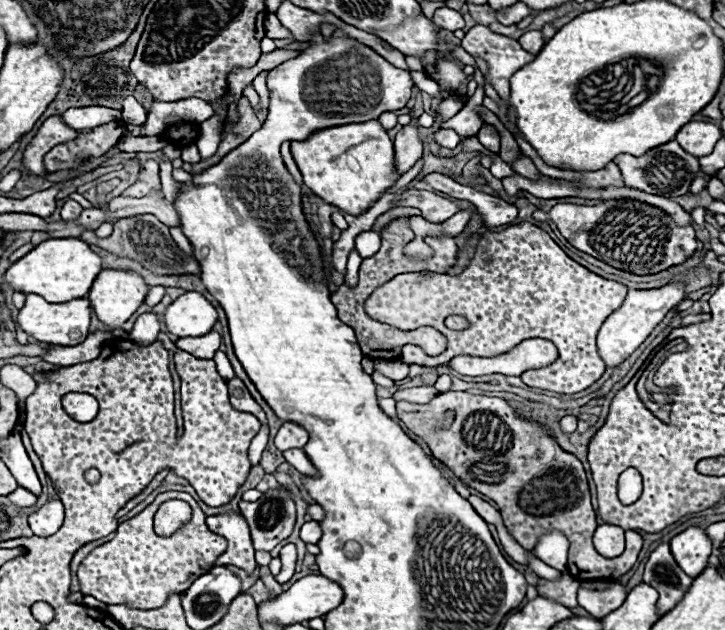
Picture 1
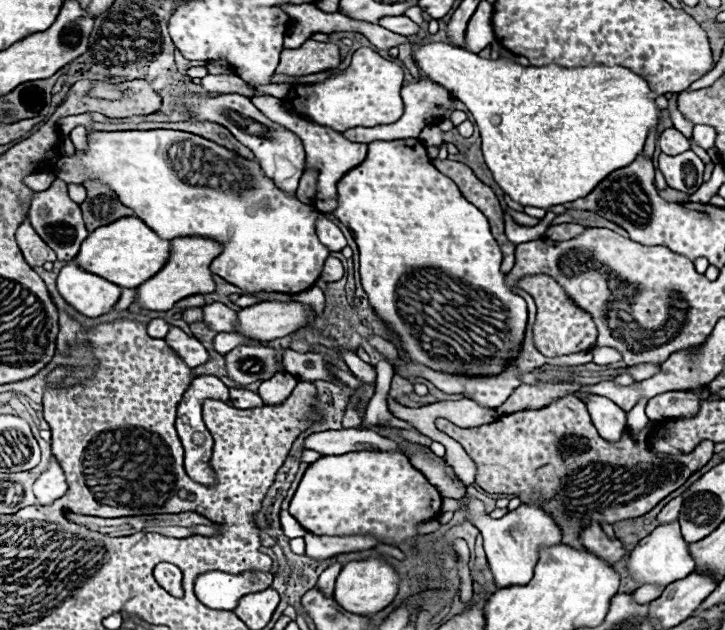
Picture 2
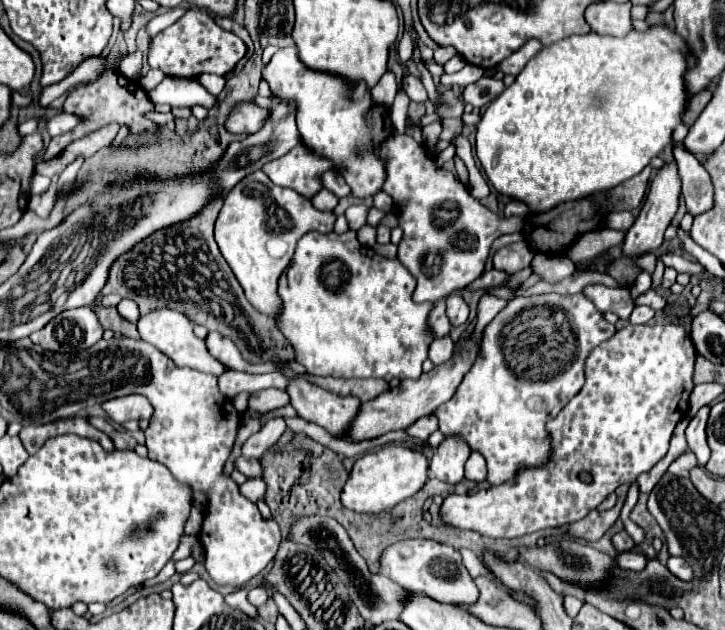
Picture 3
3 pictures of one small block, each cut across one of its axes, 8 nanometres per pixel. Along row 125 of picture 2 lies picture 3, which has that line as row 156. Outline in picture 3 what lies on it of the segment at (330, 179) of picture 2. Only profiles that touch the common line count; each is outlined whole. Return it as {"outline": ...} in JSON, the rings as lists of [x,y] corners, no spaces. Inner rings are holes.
{"outline":[[[296,146],[288,154],[270,160],[262,166],[262,172],[278,186],[292,188],[306,198],[312,198],[320,188],[320,174],[330,170],[332,164],[306,146]]]}

